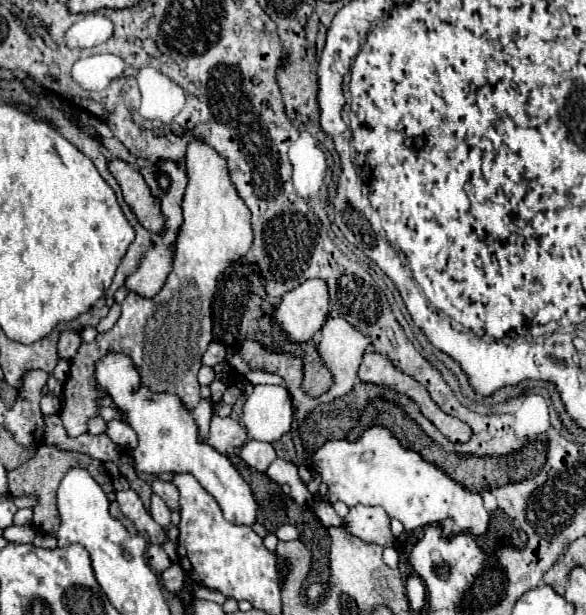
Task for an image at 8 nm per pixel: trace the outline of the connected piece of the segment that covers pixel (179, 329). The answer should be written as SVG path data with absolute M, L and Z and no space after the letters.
M194 136L186 150L186 170L188 186L182 202L184 224L176 234L172 270L164 288L152 298L130 292L122 302L122 316L114 328L98 334L90 344L84 342L70 360L70 376L64 382L64 404L60 412L70 436L80 436L88 430L86 420L98 414L96 398L106 396L106 392L96 388L92 368L108 350L128 352L136 360L144 384L152 390L176 392L188 408L194 408L200 402L198 370L202 366L200 358L212 342L210 304L216 282L230 262L248 252L254 232L250 224L250 208L240 198L222 154Z

